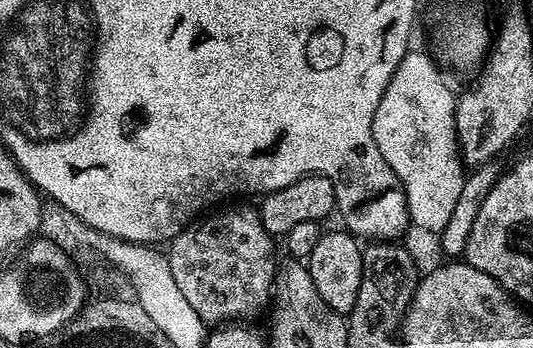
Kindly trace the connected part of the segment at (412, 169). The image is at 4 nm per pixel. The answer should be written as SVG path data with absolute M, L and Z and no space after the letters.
M409 49L405 57L397 65L397 73L389 77L389 85L385 85L385 93L381 93L381 101L377 101L377 109L373 113L373 141L377 141L377 149L381 149L381 157L397 173L407 198L407 218L423 231L438 233L449 225L449 216L457 206L457 197L461 197L461 185L465 178L465 164L459 153L459 138L455 132L456 92L451 92L449 84L443 80L440 64L431 59L423 51Z

